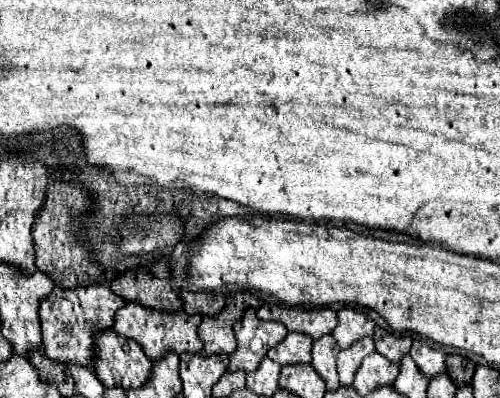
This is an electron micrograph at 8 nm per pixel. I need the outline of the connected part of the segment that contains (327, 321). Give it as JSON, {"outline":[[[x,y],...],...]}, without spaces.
{"outline":[[[266,303],[262,305],[256,315],[264,321],[278,321],[288,331],[298,331],[310,335],[314,341],[322,335],[328,335],[338,325],[336,311],[334,309],[316,309],[316,311],[304,311],[298,307],[278,305],[278,303]]]}

